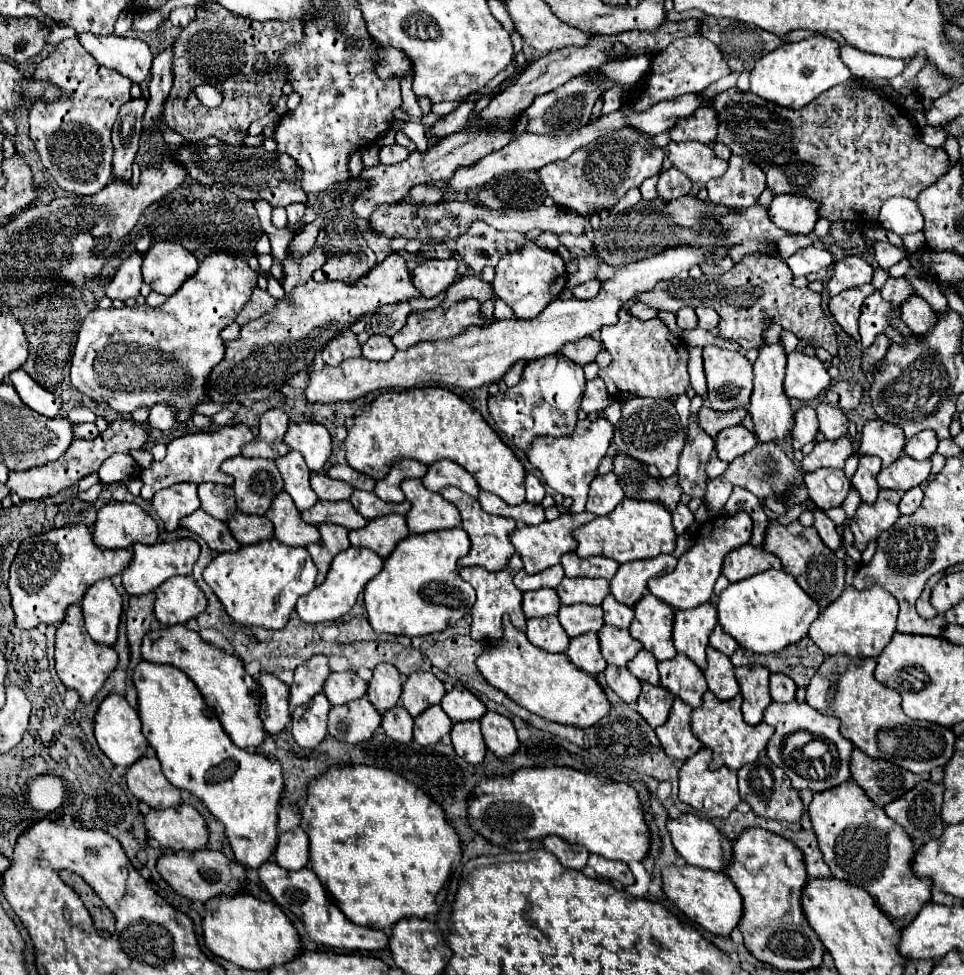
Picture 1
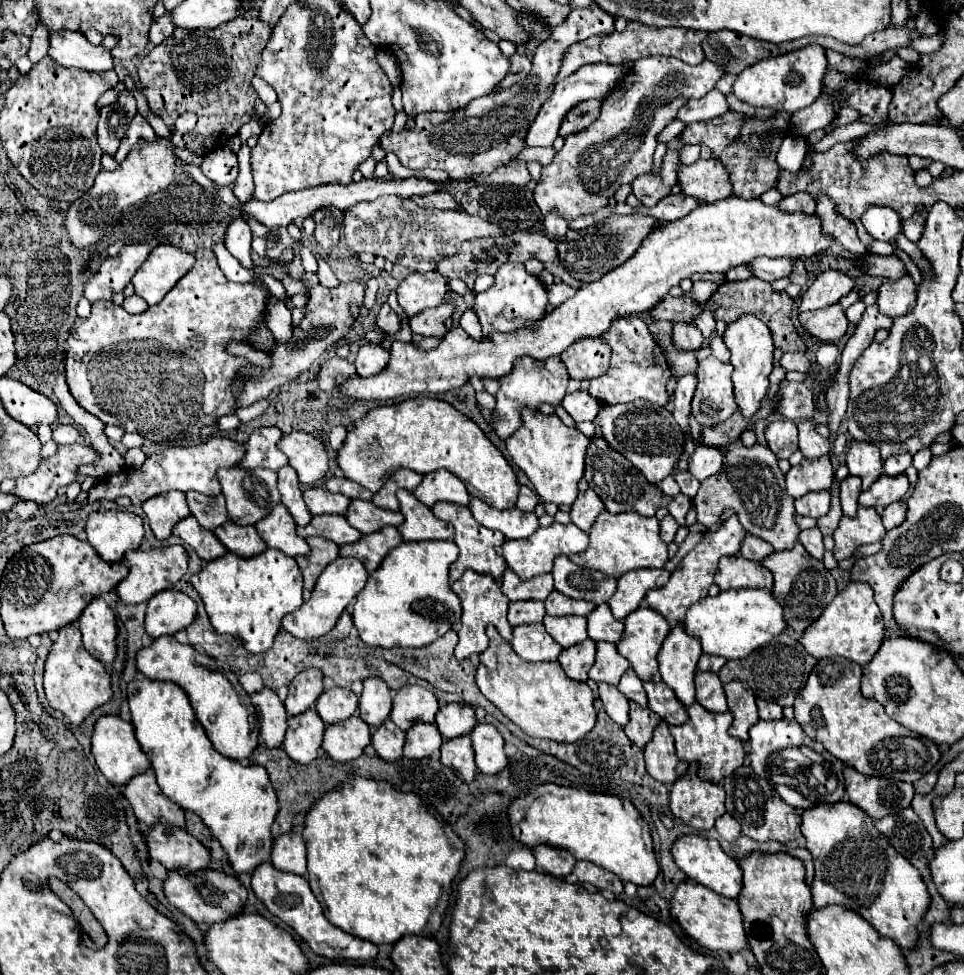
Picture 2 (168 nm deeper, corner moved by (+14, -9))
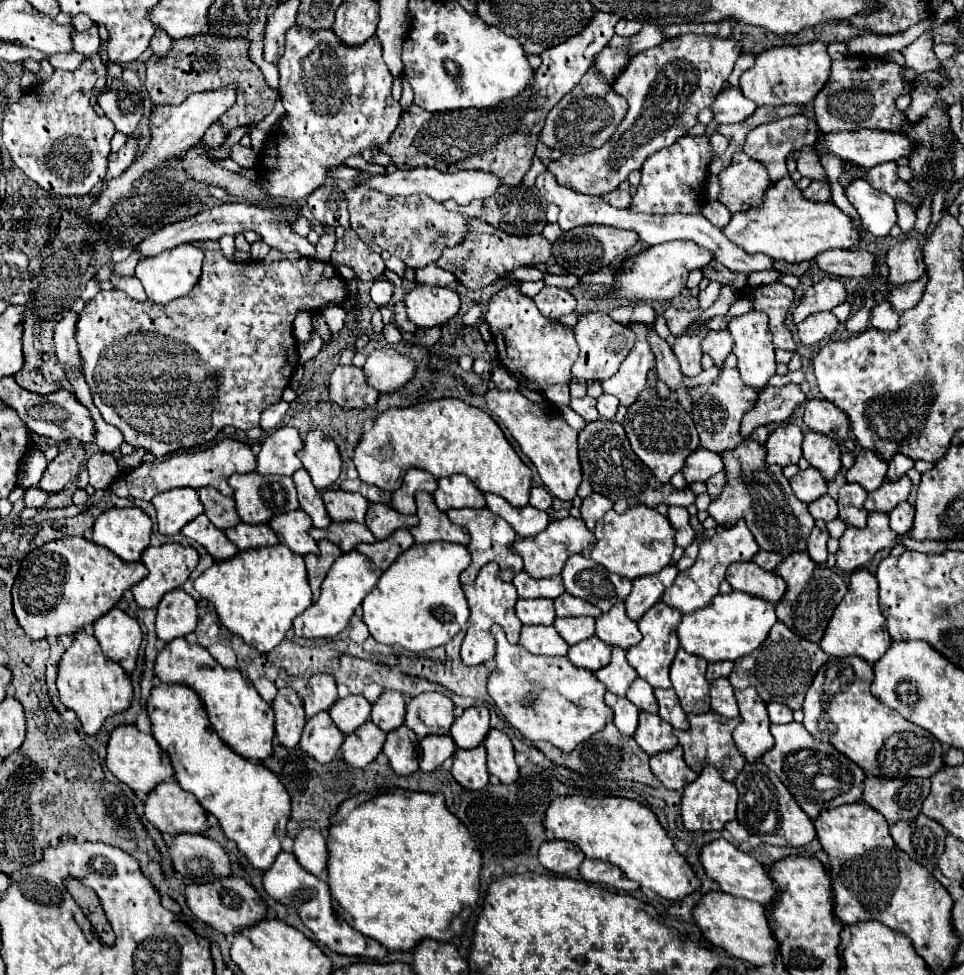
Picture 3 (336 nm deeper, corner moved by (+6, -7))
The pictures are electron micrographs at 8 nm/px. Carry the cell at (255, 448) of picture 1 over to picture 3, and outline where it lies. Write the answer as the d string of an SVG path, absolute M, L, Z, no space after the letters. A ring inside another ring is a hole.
M278 428L270 432L264 442L262 450L256 456L260 474L278 474L278 476L292 476L296 470L302 468L300 458L296 452L302 450L302 438L296 428Z

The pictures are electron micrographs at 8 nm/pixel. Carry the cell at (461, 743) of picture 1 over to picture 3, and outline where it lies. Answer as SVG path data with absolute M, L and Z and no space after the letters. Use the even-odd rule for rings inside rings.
M478 746L474 750L456 750L452 776L466 790L480 790L488 784L490 772L486 768L486 750Z

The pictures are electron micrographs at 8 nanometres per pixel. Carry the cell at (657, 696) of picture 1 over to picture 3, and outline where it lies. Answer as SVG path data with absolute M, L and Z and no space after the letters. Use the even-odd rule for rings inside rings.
M640 712L640 724L634 732L634 740L648 756L668 752L678 746L676 736L672 734L672 726L658 718L658 714L650 712Z

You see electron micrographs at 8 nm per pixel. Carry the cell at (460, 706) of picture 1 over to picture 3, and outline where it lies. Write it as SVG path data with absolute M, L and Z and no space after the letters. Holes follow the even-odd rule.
M472 706L458 716L450 728L450 736L458 748L472 750L480 746L490 730L490 714L486 706Z

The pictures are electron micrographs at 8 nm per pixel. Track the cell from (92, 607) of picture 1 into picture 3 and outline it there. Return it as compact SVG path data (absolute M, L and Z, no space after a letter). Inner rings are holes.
M120 608L110 610L94 622L94 636L100 642L106 658L120 662L126 672L136 668L138 650L142 644L142 630L138 622Z

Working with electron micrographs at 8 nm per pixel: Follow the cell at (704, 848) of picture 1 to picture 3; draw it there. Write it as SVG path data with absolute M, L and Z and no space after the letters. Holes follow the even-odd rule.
M714 840L710 844L706 844L700 852L700 862L706 870L706 874L716 880L722 888L722 892L726 894L732 894L736 898L748 898L748 900L754 900L754 902L760 902L764 906L772 906L772 902L776 900L778 896L778 890L776 890L776 882L770 880L770 874L768 874L768 868L762 866L754 856L738 850L734 844L730 844L728 840Z

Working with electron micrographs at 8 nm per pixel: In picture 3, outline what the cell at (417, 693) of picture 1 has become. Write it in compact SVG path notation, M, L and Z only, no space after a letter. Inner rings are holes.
M424 692L414 696L406 706L406 726L418 738L432 734L448 734L454 722L454 702L440 692Z

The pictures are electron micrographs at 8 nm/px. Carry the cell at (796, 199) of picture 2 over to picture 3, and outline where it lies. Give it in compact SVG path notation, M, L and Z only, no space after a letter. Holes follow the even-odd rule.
M812 180L812 184L804 190L804 196L810 198L810 200L818 200L818 202L824 202L824 200L830 200L832 198L832 188L830 188L830 180Z

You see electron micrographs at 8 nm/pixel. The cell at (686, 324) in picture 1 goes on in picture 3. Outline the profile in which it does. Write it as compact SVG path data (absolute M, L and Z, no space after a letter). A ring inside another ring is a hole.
M708 332L702 342L702 350L714 360L714 364L718 364L718 368L722 368L726 356L732 354L730 332Z

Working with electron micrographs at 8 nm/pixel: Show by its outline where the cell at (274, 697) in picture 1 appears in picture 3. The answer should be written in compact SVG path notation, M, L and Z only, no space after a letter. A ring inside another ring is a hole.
M280 688L278 696L272 702L272 708L276 714L276 738L282 746L296 746L306 724L302 700L292 688Z

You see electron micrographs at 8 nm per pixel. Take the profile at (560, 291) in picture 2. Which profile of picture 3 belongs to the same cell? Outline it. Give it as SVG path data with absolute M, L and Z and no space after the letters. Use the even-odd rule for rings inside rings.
M544 286L532 300L538 306L538 310L550 320L558 320L560 316L570 314L576 308L574 296L568 290L554 286Z

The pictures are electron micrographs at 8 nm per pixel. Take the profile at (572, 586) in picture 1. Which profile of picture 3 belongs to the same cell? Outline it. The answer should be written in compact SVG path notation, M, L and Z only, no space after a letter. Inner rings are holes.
M566 592L554 600L554 606L556 606L556 616L592 616L592 618L598 618L602 614L602 610L598 610L590 602L574 598Z

